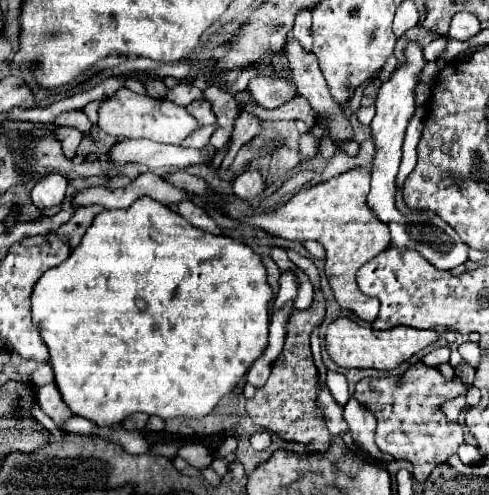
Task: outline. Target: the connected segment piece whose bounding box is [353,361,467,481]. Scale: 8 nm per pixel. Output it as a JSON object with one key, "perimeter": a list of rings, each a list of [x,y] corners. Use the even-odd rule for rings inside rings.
{"perimeter":[[[417,361],[403,375],[391,375],[383,379],[365,377],[355,385],[353,397],[367,405],[377,415],[375,443],[383,453],[393,455],[393,459],[407,459],[413,463],[415,479],[425,479],[435,465],[445,463],[463,445],[461,425],[447,421],[441,405],[457,395],[467,393],[467,385],[455,377],[445,379],[439,369]]]}

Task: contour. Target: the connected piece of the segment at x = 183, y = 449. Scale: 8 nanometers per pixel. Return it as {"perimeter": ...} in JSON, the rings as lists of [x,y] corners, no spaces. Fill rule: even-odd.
{"perimeter":[[[193,441],[181,445],[181,447],[177,449],[177,455],[183,457],[189,465],[193,465],[193,467],[197,467],[197,469],[207,467],[207,465],[211,463],[211,459],[213,459],[213,457],[209,455],[209,451],[207,451],[205,445],[201,445],[201,443],[193,443]]]}

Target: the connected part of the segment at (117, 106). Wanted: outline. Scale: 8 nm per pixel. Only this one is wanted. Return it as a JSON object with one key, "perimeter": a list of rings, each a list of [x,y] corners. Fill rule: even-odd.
{"perimeter":[[[123,87],[113,97],[101,101],[99,127],[107,135],[117,139],[149,139],[157,143],[181,145],[193,131],[199,129],[199,123],[183,105],[177,105],[169,99],[153,99],[149,95],[137,95]]]}

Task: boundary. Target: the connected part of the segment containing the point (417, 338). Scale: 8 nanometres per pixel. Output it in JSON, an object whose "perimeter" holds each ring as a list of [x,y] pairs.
{"perimeter":[[[339,317],[327,327],[325,333],[325,347],[329,357],[341,367],[373,367],[373,369],[395,369],[403,361],[411,359],[417,351],[429,347],[437,341],[435,329],[413,329],[413,327],[393,327],[393,329],[373,329],[371,325],[359,325],[351,317]]]}

